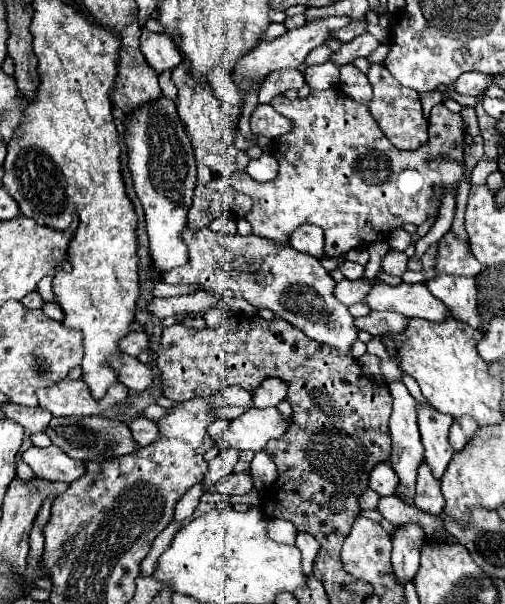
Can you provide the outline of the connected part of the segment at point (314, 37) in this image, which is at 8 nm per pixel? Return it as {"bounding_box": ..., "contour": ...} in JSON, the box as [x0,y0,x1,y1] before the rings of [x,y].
{"bounding_box":[232,16,350,94],"contour":[[[332,16],[332,18],[324,18],[324,20],[314,20],[314,22],[306,22],[302,28],[288,30],[284,36],[276,38],[274,42],[260,42],[256,48],[252,48],[248,54],[244,54],[236,62],[236,66],[232,68],[232,82],[236,84],[240,94],[258,90],[260,84],[268,78],[268,74],[282,70],[282,68],[300,68],[300,64],[306,60],[308,52],[314,50],[316,46],[324,44],[330,30],[344,28],[344,26],[348,26],[348,22],[350,22],[348,16]]]}

